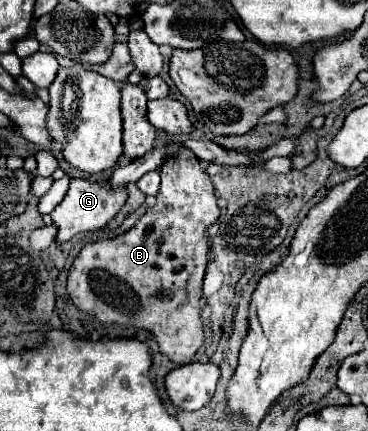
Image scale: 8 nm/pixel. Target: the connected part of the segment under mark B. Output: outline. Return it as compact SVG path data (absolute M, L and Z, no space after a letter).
M182 149L174 159L168 159L160 167L162 183L156 195L156 203L136 221L136 225L114 239L96 241L84 245L68 271L68 295L74 305L102 323L120 323L148 329L156 335L160 353L174 363L190 363L196 351L204 345L204 321L202 321L202 279L208 263L208 229L218 221L220 209L216 205L214 187L206 171L202 171L198 157Z

